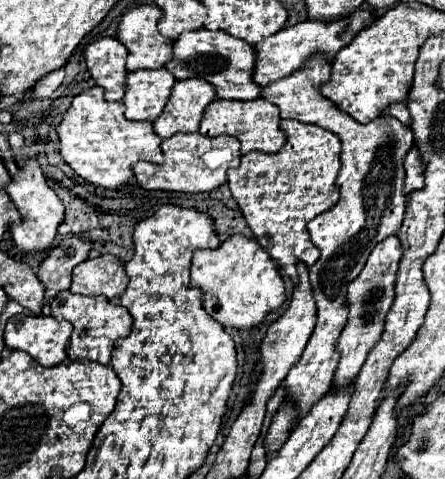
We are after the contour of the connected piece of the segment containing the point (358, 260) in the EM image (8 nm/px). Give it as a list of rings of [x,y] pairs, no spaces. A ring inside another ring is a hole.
[[[313,56],[305,68],[297,68],[293,76],[277,80],[261,90],[261,96],[273,102],[281,110],[281,118],[315,124],[337,134],[341,140],[341,172],[337,186],[341,198],[335,208],[319,214],[307,224],[313,244],[321,250],[321,258],[309,268],[311,288],[317,302],[317,326],[307,342],[297,364],[289,370],[287,398],[297,402],[301,418],[313,408],[313,404],[331,390],[333,372],[337,370],[337,340],[345,326],[349,310],[345,308],[345,292],[351,280],[361,274],[369,252],[387,236],[393,236],[405,214],[403,194],[403,158],[413,144],[413,132],[391,116],[375,118],[371,124],[359,124],[345,112],[339,112],[335,104],[321,96],[321,86],[329,80],[331,62],[325,56]]]

